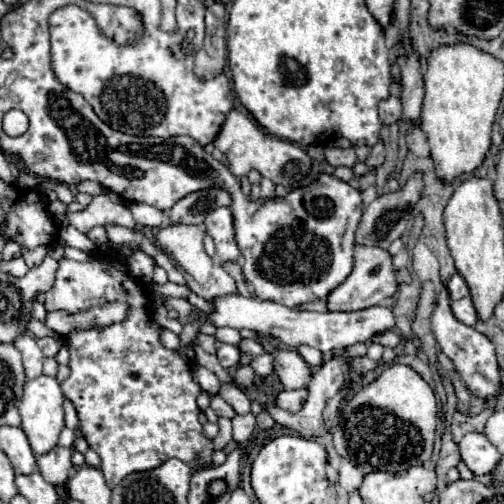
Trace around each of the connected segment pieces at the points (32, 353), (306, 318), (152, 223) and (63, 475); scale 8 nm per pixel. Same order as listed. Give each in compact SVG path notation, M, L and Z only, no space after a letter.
M22 334L14 346L20 350L22 354L22 360L24 360L24 370L26 370L26 378L32 380L32 378L38 378L42 374L42 362L44 362L44 356L36 344L36 340L30 336L30 334Z
M240 294L214 298L210 312L202 312L202 310L194 308L192 316L200 318L200 320L210 320L216 328L230 326L236 330L248 328L248 330L256 330L262 334L270 334L276 340L280 340L286 348L298 348L300 344L308 344L308 346L322 350L324 354L344 352L348 346L352 346L356 342L366 342L376 332L386 332L396 326L392 310L384 308L384 306L370 306L370 308L358 310L358 312L320 314L320 312L296 312L296 310L290 310L276 302L262 302L262 300L256 300L254 296L240 296Z
M128 204L128 210L132 212L134 220L140 226L150 226L150 228L158 228L164 224L164 214L162 210L148 206L148 204Z
M56 446L52 452L40 456L38 468L40 468L40 474L44 476L44 480L48 480L54 486L64 484L70 476L70 470L72 470L70 456L72 456L72 450L62 448L62 446Z

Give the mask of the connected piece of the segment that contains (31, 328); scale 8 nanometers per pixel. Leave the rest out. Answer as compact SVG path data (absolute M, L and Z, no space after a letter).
M32 318L30 320L30 324L28 324L28 332L30 334L34 334L36 338L42 338L42 336L58 336L56 332L52 332L50 328L46 328L42 322L38 322L36 318Z

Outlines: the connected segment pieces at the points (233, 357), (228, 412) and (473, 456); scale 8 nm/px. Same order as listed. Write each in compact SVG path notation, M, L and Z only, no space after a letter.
M220 344L216 356L222 366L238 366L240 362L240 352L236 352L236 346L230 346L230 344Z
M214 396L214 398L212 398L212 404L210 404L210 406L216 410L216 414L218 414L220 418L234 418L234 416L236 416L234 408L232 408L228 402L224 402L220 396Z
M470 432L462 438L460 454L462 454L462 460L466 462L466 466L478 476L490 474L500 460L500 452L480 432Z

